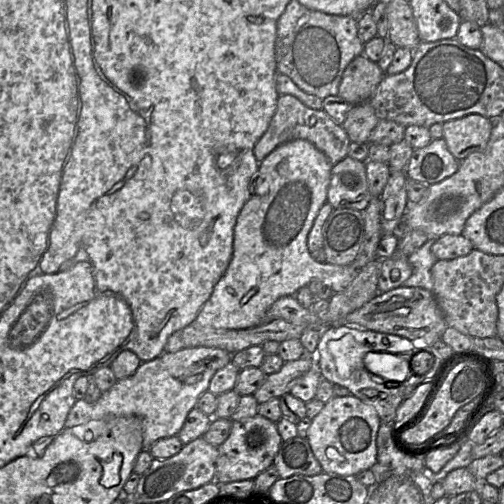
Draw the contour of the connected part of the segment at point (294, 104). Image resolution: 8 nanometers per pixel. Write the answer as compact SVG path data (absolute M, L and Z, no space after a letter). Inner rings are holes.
M290 94L279 95L275 114L267 130L255 144L255 158L261 162L279 145L297 139L311 142L328 157L333 165L348 155L349 144L351 143L345 129L337 124L323 109L309 108Z

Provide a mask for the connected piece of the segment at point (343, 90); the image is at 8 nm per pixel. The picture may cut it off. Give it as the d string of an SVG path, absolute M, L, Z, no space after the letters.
M361 54L345 68L338 95L352 105L368 101L384 74L376 62Z

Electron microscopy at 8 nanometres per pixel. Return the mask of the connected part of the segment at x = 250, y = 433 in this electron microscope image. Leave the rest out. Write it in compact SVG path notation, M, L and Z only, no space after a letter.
M255 415L233 422L230 435L218 447L215 481L223 485L247 479L254 480L257 475L273 465L282 442L276 423L263 416Z

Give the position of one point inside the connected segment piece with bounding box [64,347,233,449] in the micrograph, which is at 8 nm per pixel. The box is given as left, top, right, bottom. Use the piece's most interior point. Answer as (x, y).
(161, 393)

